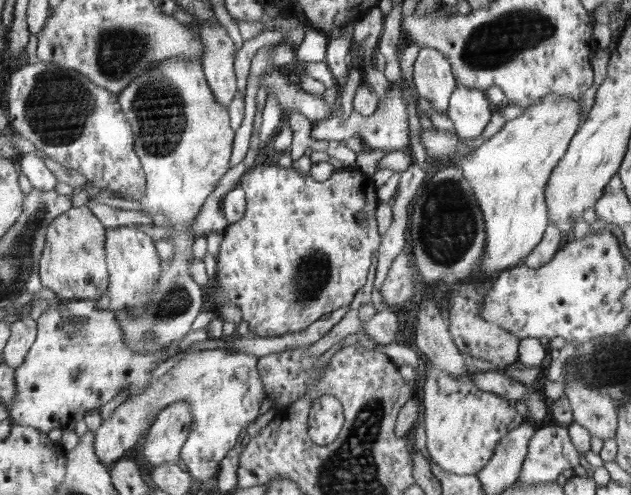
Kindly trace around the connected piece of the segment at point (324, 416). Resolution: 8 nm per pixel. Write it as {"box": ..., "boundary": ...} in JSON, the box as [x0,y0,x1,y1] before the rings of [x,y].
{"box":[309,396,344,446],"boundary":[[[323,396],[313,405],[309,433],[317,445],[326,446],[335,442],[344,425],[344,407],[337,396]]]}

